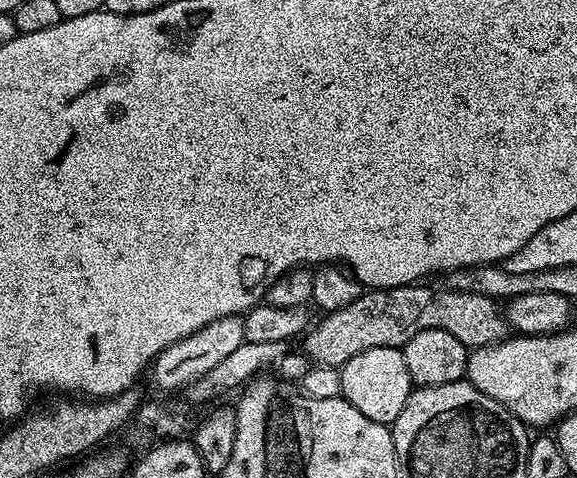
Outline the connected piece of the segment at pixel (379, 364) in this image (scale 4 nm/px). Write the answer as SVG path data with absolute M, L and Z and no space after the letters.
M378 346L374 350L362 350L362 354L354 354L340 367L342 390L340 395L348 400L366 418L374 418L374 422L382 422L391 426L402 414L402 406L406 406L406 398L414 391L410 378L410 370L406 370L406 358L399 348Z

